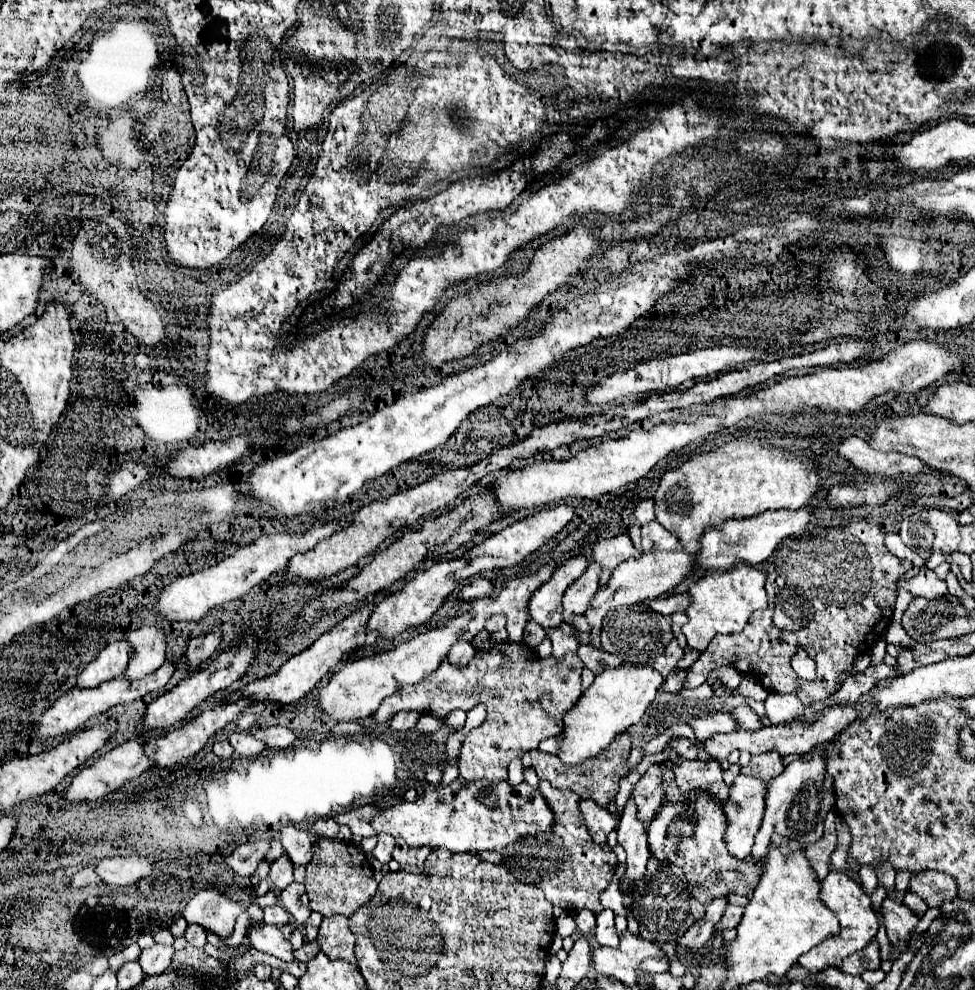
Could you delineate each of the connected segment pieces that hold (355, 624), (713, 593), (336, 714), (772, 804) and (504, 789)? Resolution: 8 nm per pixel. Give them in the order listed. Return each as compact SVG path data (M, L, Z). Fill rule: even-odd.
M367 603L361 611L353 613L351 617L339 621L329 633L323 633L309 649L287 659L277 673L263 677L263 679L257 679L257 681L251 681L245 689L231 693L231 701L237 701L241 697L249 697L255 703L259 703L259 701L261 703L265 703L265 701L273 701L273 703L295 703L295 701L299 701L307 691L311 691L317 685L317 681L331 667L335 667L351 651L355 651L357 647L363 647L363 645L371 645L375 641L375 637L371 637L367 631L361 631L361 627L365 627L365 619L369 619L369 611L373 611L371 603Z
M747 563L735 565L731 571L725 573L725 577L721 577L721 573L709 573L705 577L697 579L689 587L689 595L693 597L689 611L685 611L689 617L689 623L683 625L683 629L681 629L687 637L689 647L703 651L709 645L709 641L713 639L713 635L717 635L717 633L743 631L751 613L767 607L765 579L767 579L767 571L761 571Z
M467 611L461 615L451 615L445 619L441 627L433 627L427 633L415 635L413 639L409 639L407 643L401 643L393 651L347 663L319 691L321 709L337 721L357 721L357 719L371 717L377 711L379 703L391 697L395 691L399 691L401 685L417 685L425 681L441 665L447 651L459 641L459 635L467 631L467 625L471 619L473 619L473 613L467 613Z
M829 741L823 745L815 745L811 751L803 753L799 761L789 763L781 775L771 779L767 783L767 797L765 797L765 817L763 825L755 837L755 845L751 851L753 861L761 861L767 855L769 847L769 837L773 831L799 841L801 845L809 845L821 839L823 835L823 821L825 815L835 807L835 795L825 789L825 773L827 773L827 759L829 759L829 749L839 747L839 743Z
M455 779L447 787L425 791L415 803L397 803L371 821L377 833L403 837L409 847L445 847L451 853L499 851L523 837L553 833L555 817L545 797L527 783L509 785L509 781L487 783L485 779Z

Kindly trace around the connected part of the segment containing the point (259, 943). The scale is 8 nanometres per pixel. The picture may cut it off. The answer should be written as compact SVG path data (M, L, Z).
M263 925L259 929L253 929L249 933L249 939L253 947L257 947L257 951L269 953L281 961L295 961L291 941L275 925Z

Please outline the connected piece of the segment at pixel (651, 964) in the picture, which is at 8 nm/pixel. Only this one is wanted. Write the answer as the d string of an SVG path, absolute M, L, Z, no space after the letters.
M647 959L647 963L641 965L641 971L649 971L649 973L661 973L661 971L667 971L669 969L669 963L663 959Z

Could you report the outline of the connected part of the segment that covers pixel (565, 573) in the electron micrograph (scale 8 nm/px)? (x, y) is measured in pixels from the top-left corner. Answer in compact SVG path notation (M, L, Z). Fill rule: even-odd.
M573 557L565 561L553 577L541 585L529 599L529 619L541 625L543 629L559 627L563 621L563 607L561 607L561 595L565 589L585 571L587 559L585 557Z

